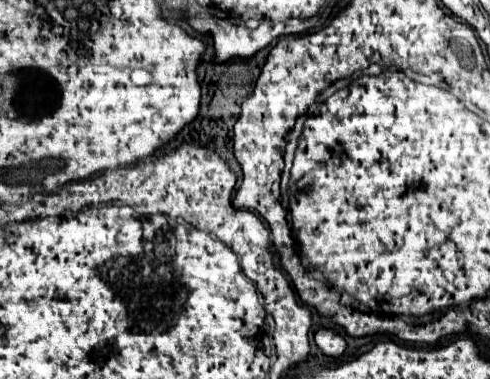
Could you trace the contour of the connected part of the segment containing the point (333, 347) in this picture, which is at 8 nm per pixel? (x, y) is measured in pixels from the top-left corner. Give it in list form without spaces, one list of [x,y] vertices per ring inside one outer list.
[[[319,329],[315,333],[315,343],[329,357],[339,357],[345,351],[345,339],[335,329]]]

